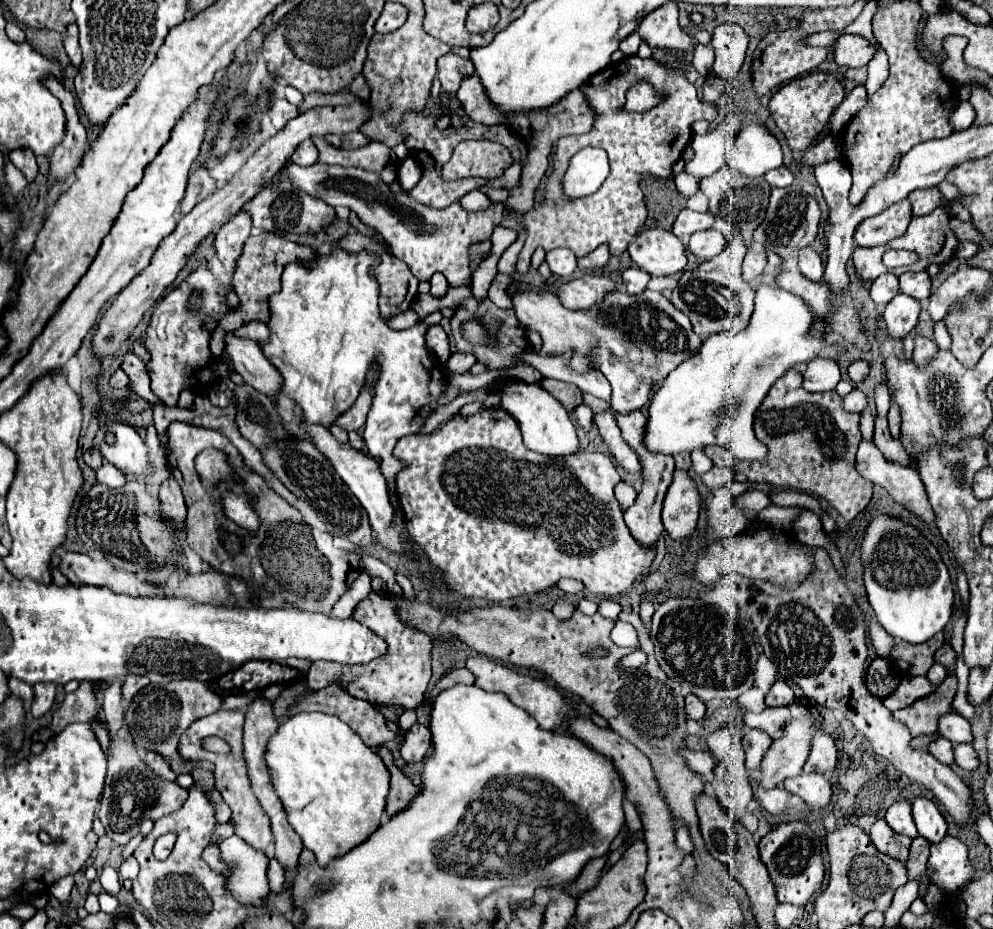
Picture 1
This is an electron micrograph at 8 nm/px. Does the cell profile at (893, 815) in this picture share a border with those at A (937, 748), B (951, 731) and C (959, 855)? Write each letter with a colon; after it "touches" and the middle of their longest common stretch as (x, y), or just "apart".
A: apart
B: apart
C: apart

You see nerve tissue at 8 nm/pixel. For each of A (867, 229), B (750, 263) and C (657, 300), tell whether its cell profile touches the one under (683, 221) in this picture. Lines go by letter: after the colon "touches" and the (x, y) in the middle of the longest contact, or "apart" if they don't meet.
A: apart
B: apart
C: apart

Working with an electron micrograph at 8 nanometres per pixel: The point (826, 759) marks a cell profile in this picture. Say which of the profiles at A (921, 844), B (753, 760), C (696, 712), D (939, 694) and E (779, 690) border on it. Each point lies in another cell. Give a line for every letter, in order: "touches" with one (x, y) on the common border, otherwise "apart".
A: apart
B: apart
C: apart
D: apart
E: apart

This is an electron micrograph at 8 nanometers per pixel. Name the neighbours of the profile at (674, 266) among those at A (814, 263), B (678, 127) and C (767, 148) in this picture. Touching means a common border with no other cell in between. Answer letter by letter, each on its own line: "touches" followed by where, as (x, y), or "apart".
A: apart
B: touches (634, 238)
C: apart

